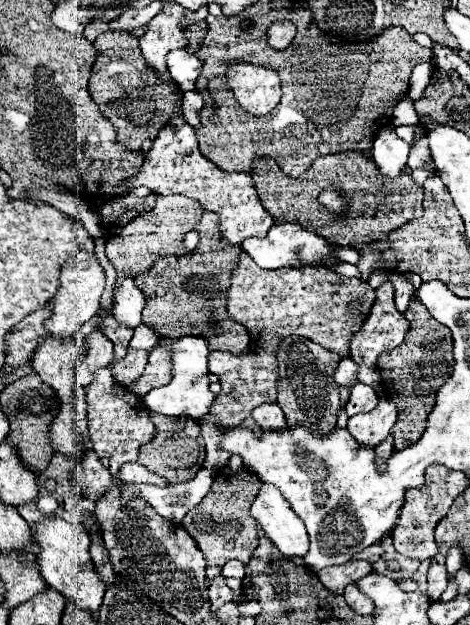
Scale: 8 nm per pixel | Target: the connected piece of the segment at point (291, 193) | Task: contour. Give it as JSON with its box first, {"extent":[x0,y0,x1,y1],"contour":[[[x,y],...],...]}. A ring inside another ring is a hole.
{"extent":[252,151,424,249],"contour":[[[364,151],[320,157],[304,175],[300,175],[300,179],[286,179],[274,159],[256,159],[252,179],[264,209],[272,213],[276,223],[296,221],[304,229],[322,235],[330,245],[360,249],[388,237],[388,233],[396,227],[422,215],[424,187],[416,185],[412,175],[404,171],[396,179],[384,179],[384,175],[376,169],[372,155]],[[330,185],[344,189],[350,201],[346,215],[336,215],[318,201],[318,195]]]}

